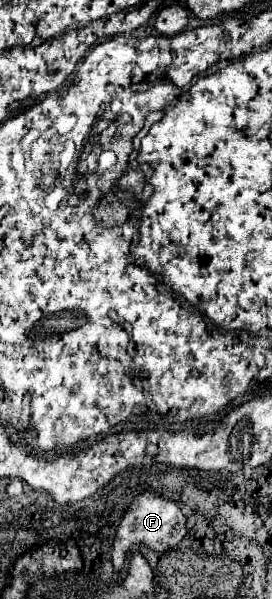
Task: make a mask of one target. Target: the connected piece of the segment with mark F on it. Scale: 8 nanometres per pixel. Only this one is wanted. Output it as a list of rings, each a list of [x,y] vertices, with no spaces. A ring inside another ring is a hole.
[[[145,492],[141,496],[137,496],[137,500],[131,504],[129,512],[123,516],[119,528],[117,528],[117,536],[115,536],[115,542],[113,542],[113,566],[117,572],[121,572],[125,560],[127,560],[127,554],[131,552],[133,546],[147,546],[155,552],[167,552],[169,548],[175,548],[187,534],[187,528],[185,528],[185,516],[183,512],[177,508],[175,502],[167,502],[165,498],[157,496],[157,494],[151,494],[151,492]]]

